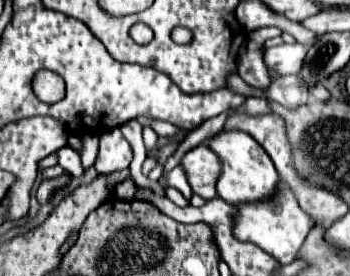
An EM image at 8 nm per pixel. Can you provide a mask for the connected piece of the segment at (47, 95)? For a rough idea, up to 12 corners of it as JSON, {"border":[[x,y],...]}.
{"border":[[47,69],[33,77],[33,93],[43,103],[65,97],[65,81]]}

